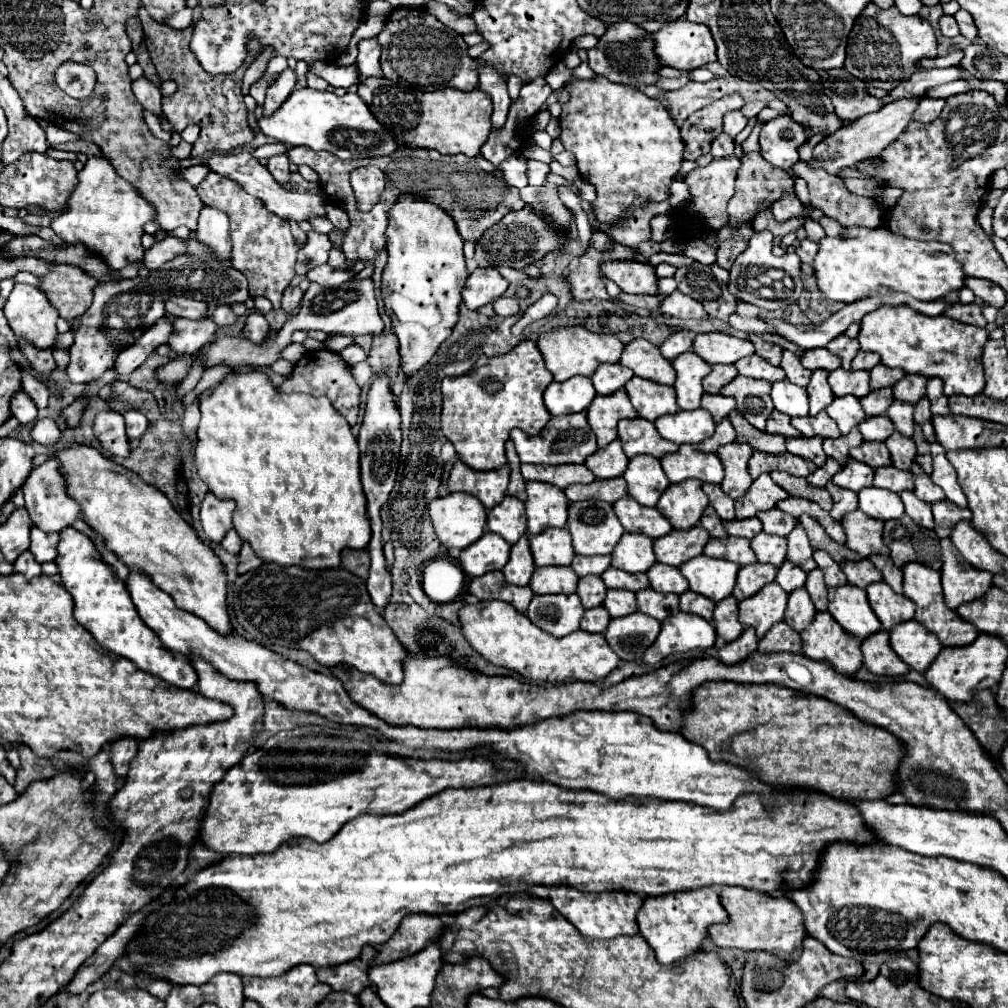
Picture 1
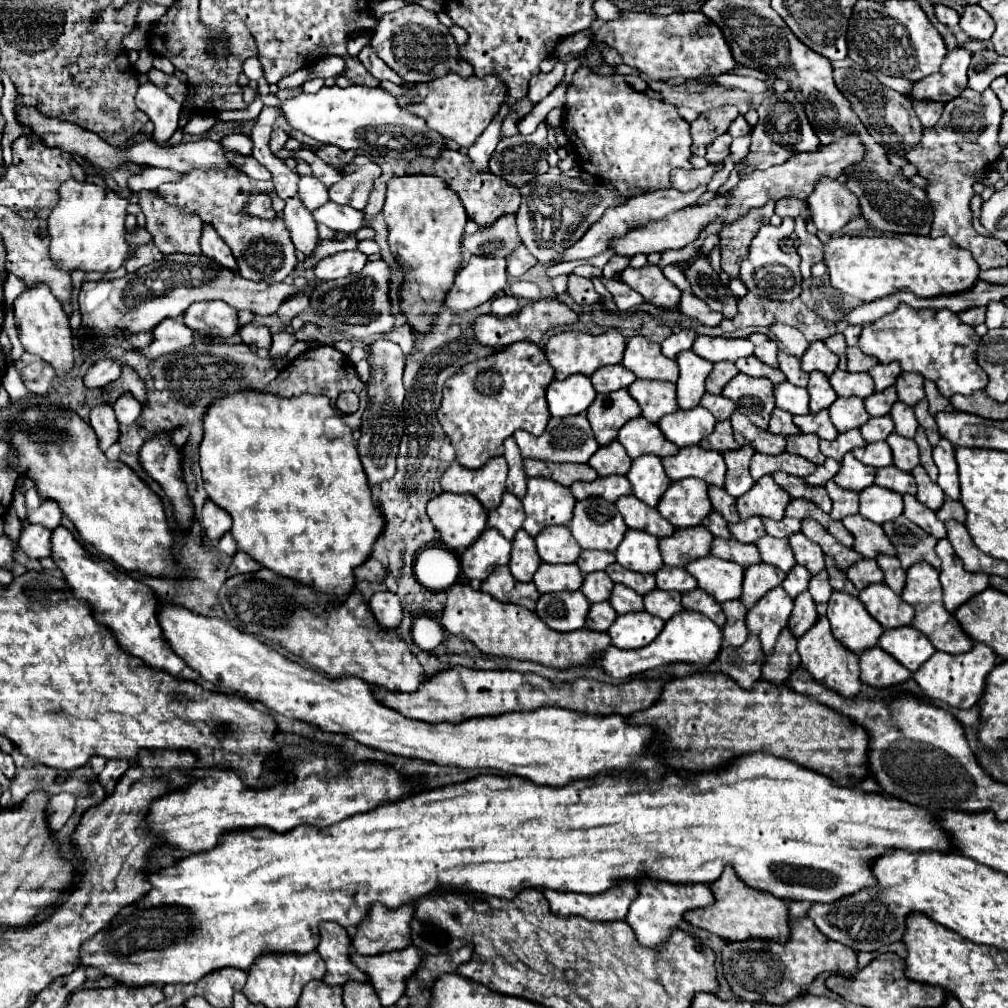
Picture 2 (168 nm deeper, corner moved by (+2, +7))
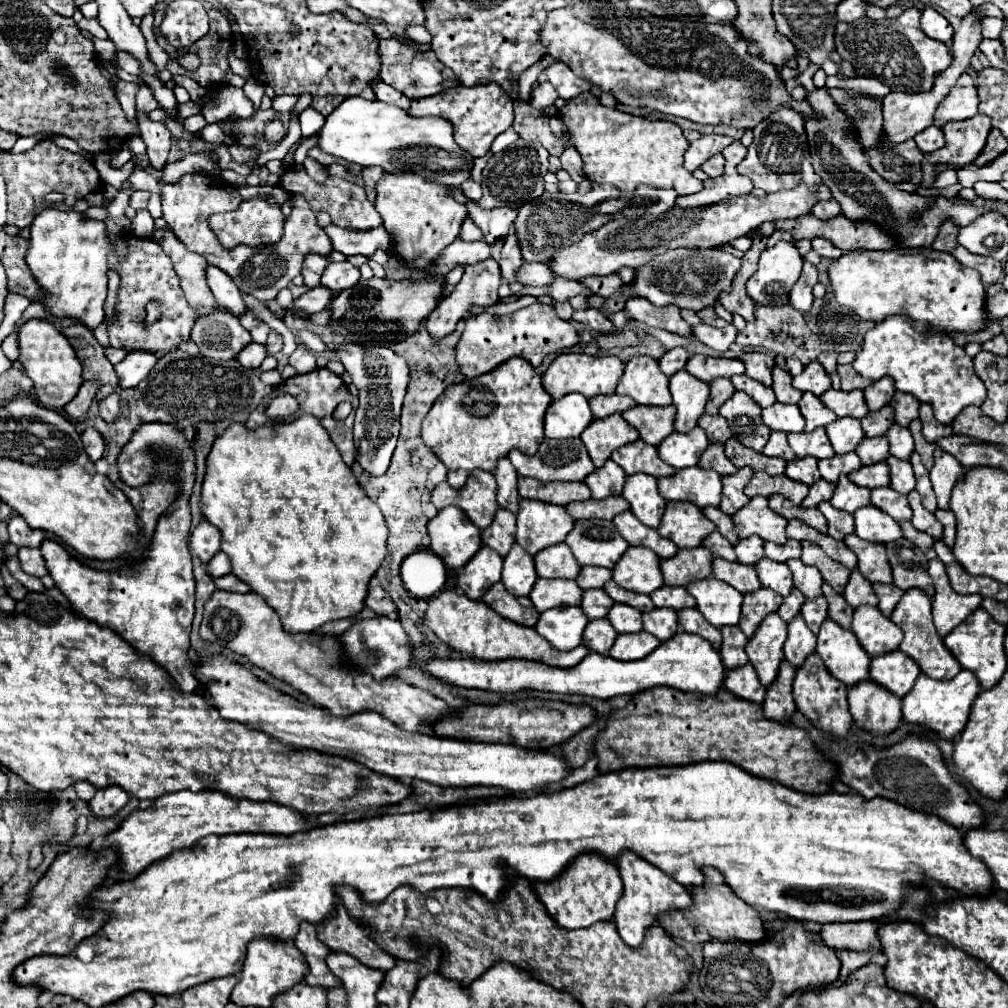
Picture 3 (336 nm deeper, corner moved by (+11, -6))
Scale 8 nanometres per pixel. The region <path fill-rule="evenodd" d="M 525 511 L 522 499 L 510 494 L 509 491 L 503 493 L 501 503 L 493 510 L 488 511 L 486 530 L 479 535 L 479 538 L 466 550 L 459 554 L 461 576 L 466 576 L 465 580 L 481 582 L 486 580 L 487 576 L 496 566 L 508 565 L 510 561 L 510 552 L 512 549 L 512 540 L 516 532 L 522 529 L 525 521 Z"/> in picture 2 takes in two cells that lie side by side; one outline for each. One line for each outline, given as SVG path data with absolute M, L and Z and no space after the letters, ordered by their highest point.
M505 491L499 506L488 511L487 526L498 530L505 539L512 541L516 532L522 529L525 517L522 499Z
M488 527L479 538L459 554L461 576L465 580L481 582L496 566L508 565L512 541L505 539L498 530Z

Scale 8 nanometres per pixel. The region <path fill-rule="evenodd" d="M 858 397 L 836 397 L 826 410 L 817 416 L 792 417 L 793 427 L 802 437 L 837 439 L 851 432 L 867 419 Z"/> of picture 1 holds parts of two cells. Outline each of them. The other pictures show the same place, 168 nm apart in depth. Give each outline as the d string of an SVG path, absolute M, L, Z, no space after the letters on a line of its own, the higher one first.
M835 396L831 405L826 408L826 412L839 427L841 436L850 433L854 428L858 428L858 425L868 418L863 406L861 406L860 399L853 396Z
M826 410L818 413L817 416L810 414L804 417L792 417L791 422L802 437L819 437L825 440L825 438L837 439L841 436L839 427L829 417Z

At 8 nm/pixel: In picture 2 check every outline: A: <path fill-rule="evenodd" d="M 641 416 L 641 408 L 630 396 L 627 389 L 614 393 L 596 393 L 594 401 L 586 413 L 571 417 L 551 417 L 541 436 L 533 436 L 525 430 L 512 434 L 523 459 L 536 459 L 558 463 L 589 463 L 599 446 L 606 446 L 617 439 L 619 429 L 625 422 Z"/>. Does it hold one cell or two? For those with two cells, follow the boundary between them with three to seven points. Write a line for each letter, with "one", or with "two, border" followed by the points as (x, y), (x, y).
A: two, border (586, 413), (585, 417), (589, 422), (592, 434), (600, 445)

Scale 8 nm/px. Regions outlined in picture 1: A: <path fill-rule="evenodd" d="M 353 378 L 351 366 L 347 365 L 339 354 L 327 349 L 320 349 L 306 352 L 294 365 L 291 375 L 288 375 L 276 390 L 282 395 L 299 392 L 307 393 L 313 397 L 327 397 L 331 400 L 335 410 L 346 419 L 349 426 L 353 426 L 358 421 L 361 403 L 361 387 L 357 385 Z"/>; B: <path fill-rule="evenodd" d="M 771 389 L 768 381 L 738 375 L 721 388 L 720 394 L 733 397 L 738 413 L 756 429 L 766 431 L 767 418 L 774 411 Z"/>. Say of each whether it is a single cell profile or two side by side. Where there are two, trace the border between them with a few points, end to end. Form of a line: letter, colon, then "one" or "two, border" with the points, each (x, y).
A: one
B: one

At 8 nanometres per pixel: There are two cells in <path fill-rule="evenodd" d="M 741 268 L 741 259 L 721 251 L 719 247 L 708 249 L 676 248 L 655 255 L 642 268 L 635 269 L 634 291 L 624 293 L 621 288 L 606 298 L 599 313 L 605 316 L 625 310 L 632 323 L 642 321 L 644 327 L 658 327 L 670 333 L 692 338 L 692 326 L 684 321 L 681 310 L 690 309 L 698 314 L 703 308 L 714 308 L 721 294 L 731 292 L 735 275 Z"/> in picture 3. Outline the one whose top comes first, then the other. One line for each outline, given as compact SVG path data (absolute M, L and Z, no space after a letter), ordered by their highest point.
M719 247L708 249L676 248L655 255L652 260L642 268L635 269L633 276L634 291L624 293L621 288L606 298L599 313L605 316L625 310L626 302L635 297L642 297L658 307L675 305L681 310L690 309L698 314L703 308L714 308L721 300L721 294L731 292L735 275L741 268L741 259L721 251Z
M635 297L626 302L625 311L632 323L642 321L644 327L658 327L688 340L693 336L692 326L684 321L681 309L675 305L658 307L642 297Z

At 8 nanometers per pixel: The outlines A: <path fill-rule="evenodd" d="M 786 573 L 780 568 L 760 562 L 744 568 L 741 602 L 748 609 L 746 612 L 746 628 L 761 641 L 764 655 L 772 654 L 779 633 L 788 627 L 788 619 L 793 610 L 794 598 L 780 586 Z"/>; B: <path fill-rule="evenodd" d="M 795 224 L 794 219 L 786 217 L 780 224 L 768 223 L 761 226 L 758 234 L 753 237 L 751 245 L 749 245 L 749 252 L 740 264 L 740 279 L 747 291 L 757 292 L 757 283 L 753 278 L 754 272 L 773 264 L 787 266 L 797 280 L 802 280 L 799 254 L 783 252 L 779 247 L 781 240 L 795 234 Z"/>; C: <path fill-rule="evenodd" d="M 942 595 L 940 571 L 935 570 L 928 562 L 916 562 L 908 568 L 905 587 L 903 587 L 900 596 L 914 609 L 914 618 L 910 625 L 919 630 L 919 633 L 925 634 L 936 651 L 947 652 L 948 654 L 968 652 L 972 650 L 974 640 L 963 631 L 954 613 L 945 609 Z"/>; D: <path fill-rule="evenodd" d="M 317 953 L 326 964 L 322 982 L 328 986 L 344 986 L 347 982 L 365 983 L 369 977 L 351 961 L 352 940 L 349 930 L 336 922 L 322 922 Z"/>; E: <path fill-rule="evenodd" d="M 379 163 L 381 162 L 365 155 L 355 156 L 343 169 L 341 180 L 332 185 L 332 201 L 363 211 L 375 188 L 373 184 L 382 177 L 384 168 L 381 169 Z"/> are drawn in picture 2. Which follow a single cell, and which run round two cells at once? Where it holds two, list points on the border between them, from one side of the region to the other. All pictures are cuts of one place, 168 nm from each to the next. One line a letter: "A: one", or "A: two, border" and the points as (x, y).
A: two, border (779, 585), (765, 593), (748, 609)
B: one
C: one
D: one
E: one

